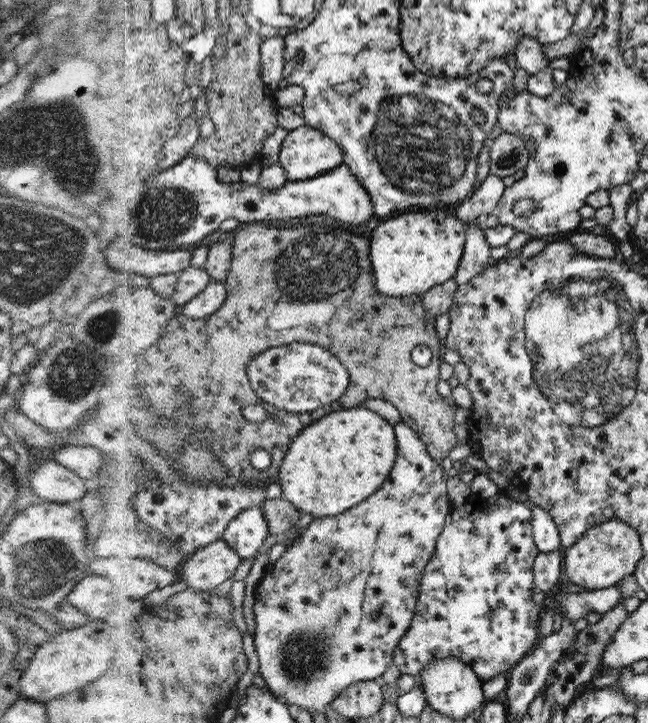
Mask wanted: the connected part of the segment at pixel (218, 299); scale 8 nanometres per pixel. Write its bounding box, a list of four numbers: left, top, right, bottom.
[182,281,229,320]

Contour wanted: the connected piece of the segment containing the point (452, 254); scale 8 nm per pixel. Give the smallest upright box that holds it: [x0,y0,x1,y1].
[370,206,467,297]

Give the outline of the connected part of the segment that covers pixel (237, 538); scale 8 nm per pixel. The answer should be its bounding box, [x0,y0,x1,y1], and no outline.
[224,504,273,558]

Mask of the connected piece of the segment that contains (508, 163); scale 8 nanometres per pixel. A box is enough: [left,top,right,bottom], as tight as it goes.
[490,132,529,179]

